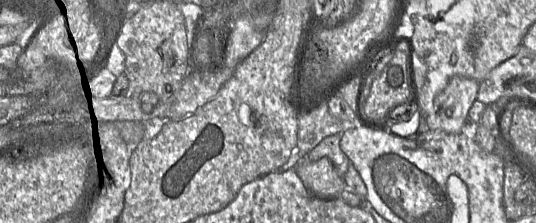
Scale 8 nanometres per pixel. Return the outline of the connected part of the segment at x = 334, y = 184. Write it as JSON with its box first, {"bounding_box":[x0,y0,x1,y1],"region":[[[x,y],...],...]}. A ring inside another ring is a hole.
{"bounding_box":[295,157,346,198],"region":[[[327,157],[314,161],[304,159],[295,170],[306,188],[316,197],[338,198],[346,188],[343,175]]]}

